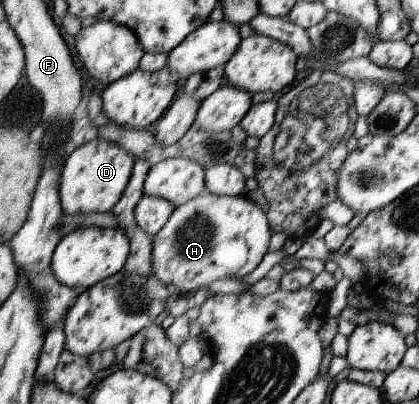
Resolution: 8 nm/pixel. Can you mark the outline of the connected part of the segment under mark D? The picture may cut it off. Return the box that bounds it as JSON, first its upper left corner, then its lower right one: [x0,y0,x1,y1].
[60,137,135,214]

